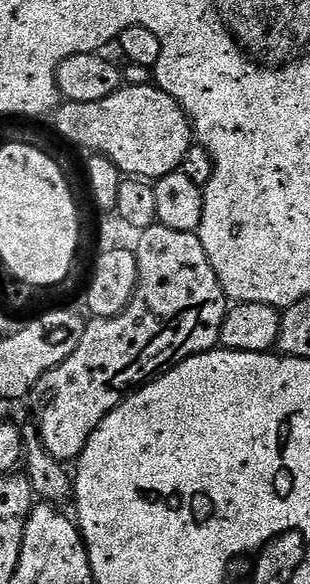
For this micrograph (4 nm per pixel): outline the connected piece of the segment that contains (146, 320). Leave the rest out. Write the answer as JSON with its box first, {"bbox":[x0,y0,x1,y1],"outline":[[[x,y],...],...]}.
{"bbox":[28,223,228,461],"outline":[[[157,223],[150,228],[141,229],[137,236],[138,248],[135,247],[133,249],[133,254],[138,267],[138,285],[134,291],[134,297],[130,299],[130,305],[118,316],[99,316],[91,319],[84,330],[84,338],[80,338],[80,346],[76,346],[76,350],[72,350],[72,354],[68,354],[68,358],[64,358],[64,362],[60,362],[58,368],[53,368],[43,374],[40,382],[36,382],[36,386],[28,397],[28,404],[34,407],[35,418],[42,423],[41,447],[51,452],[60,461],[77,461],[78,455],[84,450],[84,446],[88,442],[88,438],[92,438],[96,426],[100,426],[100,422],[104,422],[106,415],[118,404],[121,404],[131,392],[141,388],[144,384],[149,384],[155,376],[161,376],[166,369],[173,368],[181,360],[186,360],[189,356],[195,356],[201,352],[217,349],[222,339],[222,323],[228,311],[228,301],[220,282],[216,278],[216,270],[212,270],[212,262],[208,262],[208,254],[204,254],[204,246],[200,242],[198,233],[185,232],[184,230],[168,230],[168,226]]]}

